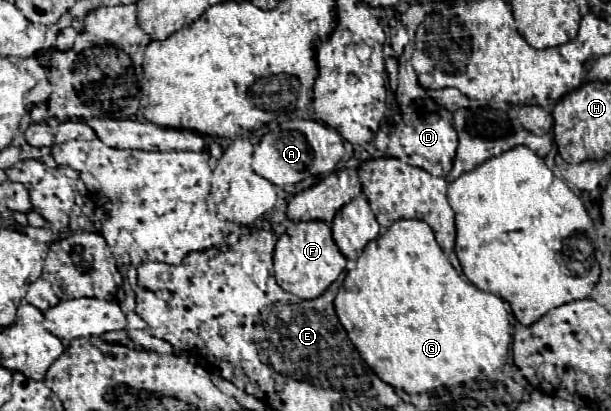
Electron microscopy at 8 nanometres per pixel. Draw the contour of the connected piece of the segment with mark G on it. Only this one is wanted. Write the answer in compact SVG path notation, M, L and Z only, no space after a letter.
M398 219L376 239L376 245L376 253L368 253L366 245L358 257L358 265L346 273L334 297L334 309L348 339L386 385L418 395L442 385L456 385L478 375L488 375L504 363L510 347L510 323L504 299L496 293L480 291L458 277L426 221Z

